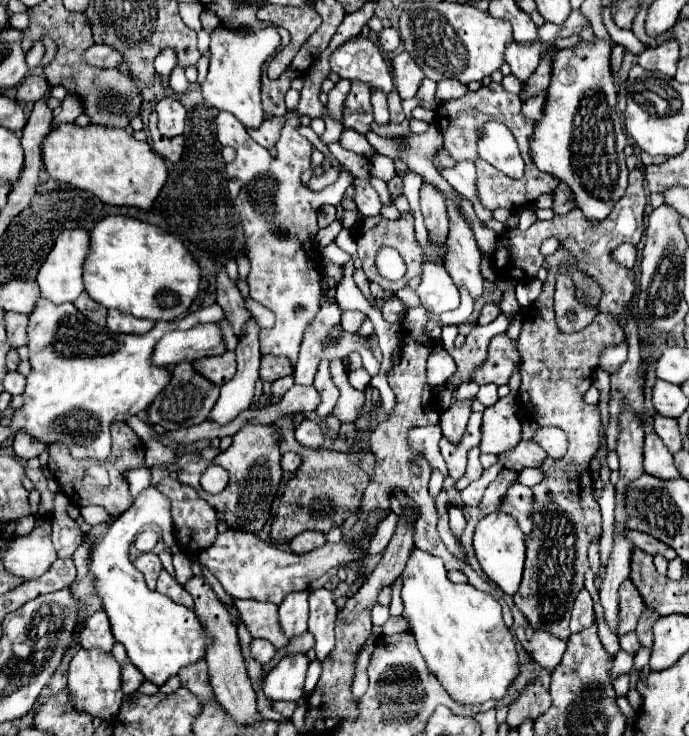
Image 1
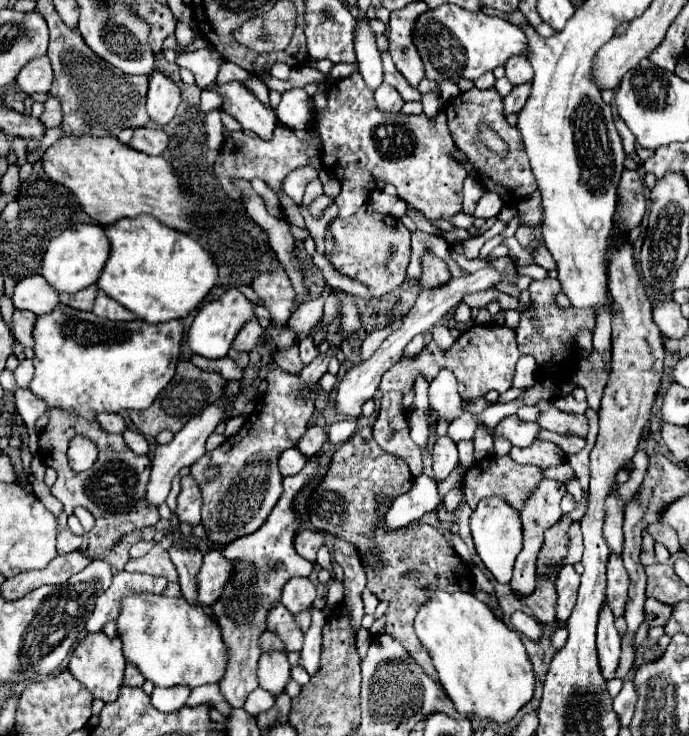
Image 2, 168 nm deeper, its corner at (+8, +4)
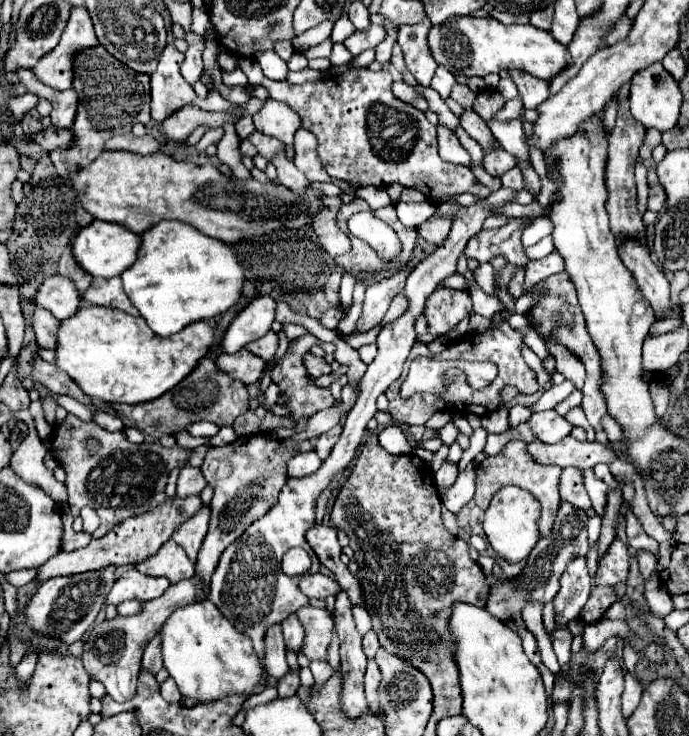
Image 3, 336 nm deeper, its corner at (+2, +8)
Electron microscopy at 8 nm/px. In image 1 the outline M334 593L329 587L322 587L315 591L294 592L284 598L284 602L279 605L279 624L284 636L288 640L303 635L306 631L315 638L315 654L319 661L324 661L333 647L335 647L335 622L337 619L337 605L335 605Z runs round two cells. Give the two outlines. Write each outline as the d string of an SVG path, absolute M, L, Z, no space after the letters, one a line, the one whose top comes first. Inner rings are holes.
M329 587L309 592L308 632L315 638L315 654L324 661L335 647L335 622L337 605L334 593Z
M309 589L288 594L279 605L279 624L288 640L308 631Z

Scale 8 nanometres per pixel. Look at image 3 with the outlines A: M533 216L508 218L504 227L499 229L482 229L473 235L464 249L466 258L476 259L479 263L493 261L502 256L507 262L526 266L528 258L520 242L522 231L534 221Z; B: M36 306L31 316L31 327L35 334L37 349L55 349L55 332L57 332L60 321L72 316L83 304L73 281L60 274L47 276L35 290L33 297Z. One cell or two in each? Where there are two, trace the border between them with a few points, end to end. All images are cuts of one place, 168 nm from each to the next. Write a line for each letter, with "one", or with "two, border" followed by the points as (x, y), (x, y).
A: one
B: two, border (36, 307), (45, 308), (59, 321)

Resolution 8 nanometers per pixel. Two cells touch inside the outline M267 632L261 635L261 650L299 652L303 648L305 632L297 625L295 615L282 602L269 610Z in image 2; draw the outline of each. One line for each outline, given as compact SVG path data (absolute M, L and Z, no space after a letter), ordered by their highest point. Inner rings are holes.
M282 602L269 610L267 631L277 632L285 644L285 651L299 652L303 648L305 632L297 625L295 615L283 607Z
M267 631L261 635L261 650L263 652L267 651L284 651L285 644L282 641L282 638L277 635L277 632Z

